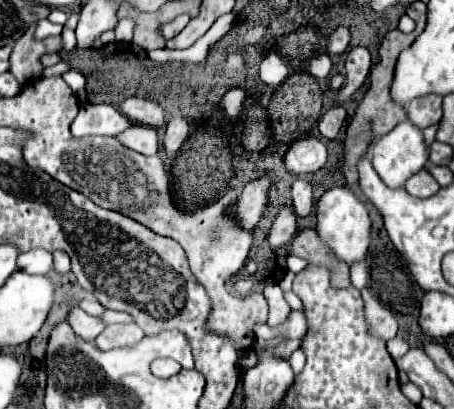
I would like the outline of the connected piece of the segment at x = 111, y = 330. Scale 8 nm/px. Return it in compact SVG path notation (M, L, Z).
M118 323L108 325L98 337L96 345L100 349L114 349L114 347L128 347L134 345L134 341L140 341L144 337L144 331L134 323Z

